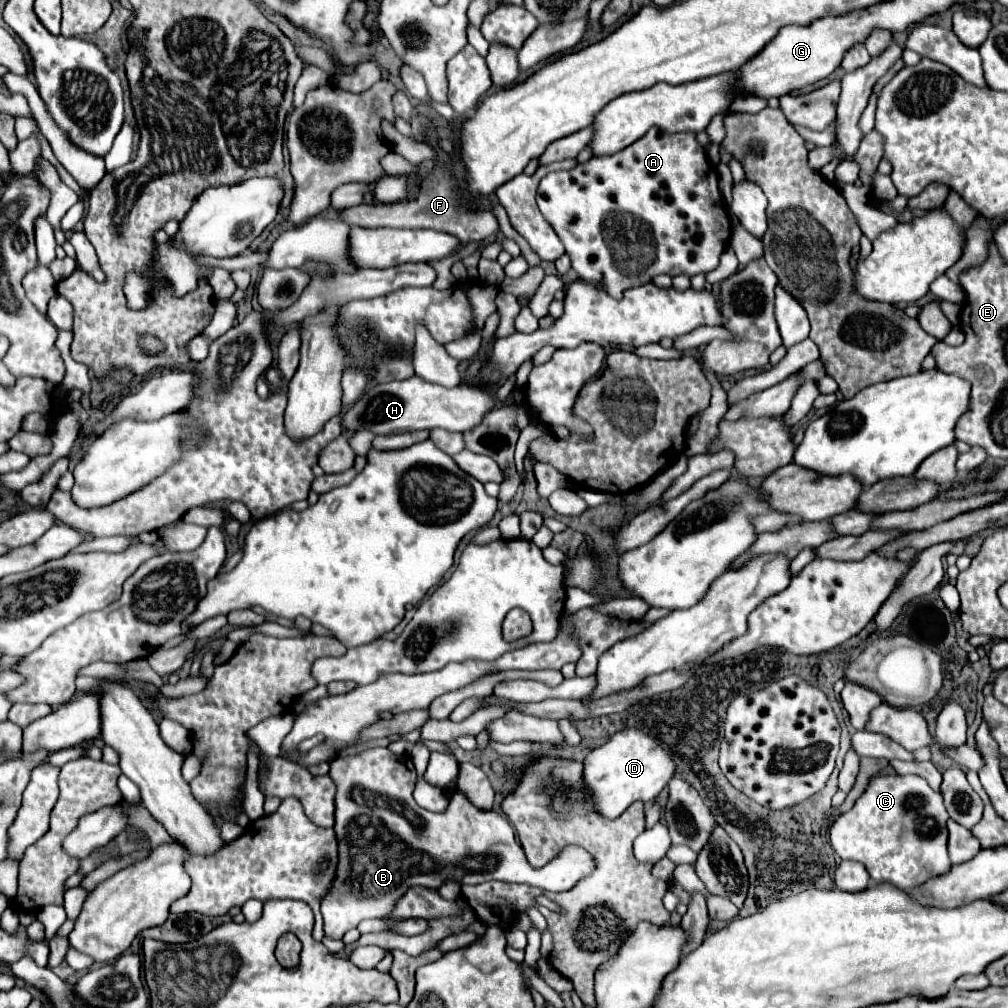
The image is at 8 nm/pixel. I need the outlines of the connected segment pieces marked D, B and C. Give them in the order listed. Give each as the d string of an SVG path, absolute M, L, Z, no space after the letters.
M636 728L618 730L606 744L592 750L584 760L584 778L594 810L606 818L618 818L634 802L652 802L676 772L676 762L654 738Z
M377 747L368 748L354 756L338 756L330 762L328 776L336 784L334 832L338 838L338 868L332 888L322 896L324 934L328 938L340 940L346 930L356 928L366 918L388 918L410 886L426 886L436 890L448 880L458 884L480 884L484 880L512 880L548 892L566 892L572 890L582 876L590 874L592 858L578 846L566 846L562 856L554 858L542 868L532 868L524 856L522 846L516 842L514 828L506 816L494 810L484 812L474 808L460 792L453 794L442 814L420 808L412 798L416 772L410 770L400 757L387 747Z
M876 776L856 804L830 826L830 844L842 860L864 864L874 882L892 882L908 892L950 870L946 820L942 794L932 790L924 778Z

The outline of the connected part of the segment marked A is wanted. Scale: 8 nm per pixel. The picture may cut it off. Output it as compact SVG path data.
M650 130L650 134L646 134L646 138L640 138L638 142L630 144L626 150L620 150L618 154L610 154L610 156L594 156L584 164L578 164L572 170L558 170L558 172L550 172L546 178L542 178L540 186L538 186L538 206L540 212L544 214L544 218L550 222L550 226L556 230L558 238L562 240L566 254L572 260L572 268L576 270L576 274L592 284L592 286L602 286L610 296L614 298L622 298L622 290L634 288L634 286L642 286L646 282L650 282L654 276L658 274L670 274L670 276L678 276L678 274L700 274L700 272L710 272L718 266L720 262L720 254L724 252L724 248L728 246L728 238L732 234L732 224L730 224L730 216L728 216L728 208L726 202L718 190L718 176L714 172L714 166L708 162L704 148L696 142L694 134L662 134L662 130Z

